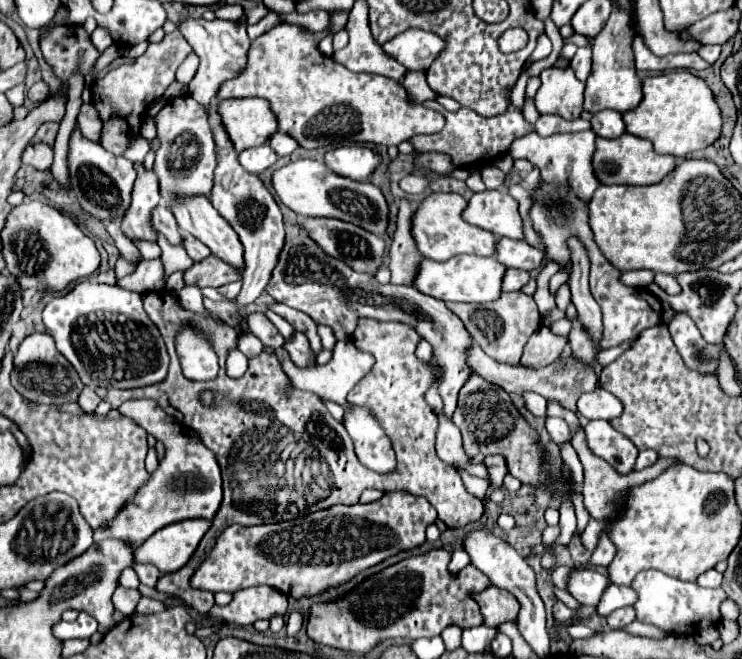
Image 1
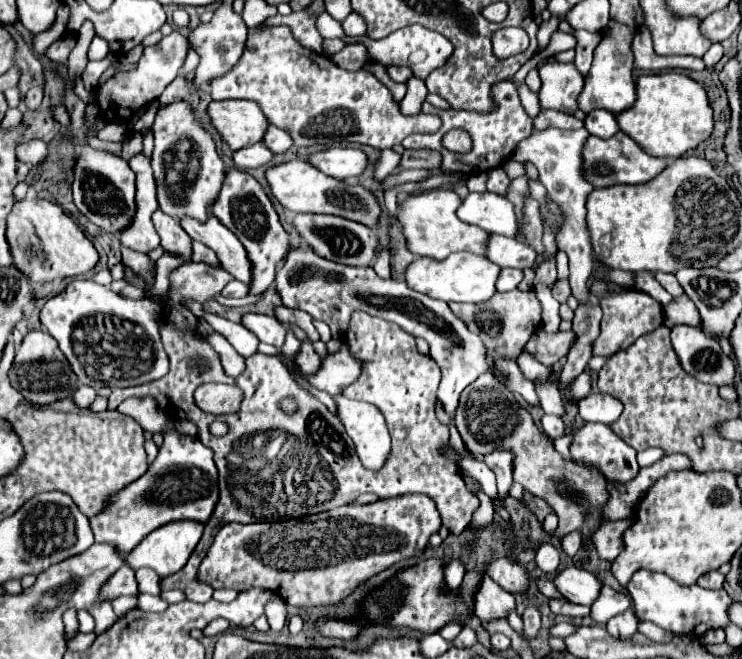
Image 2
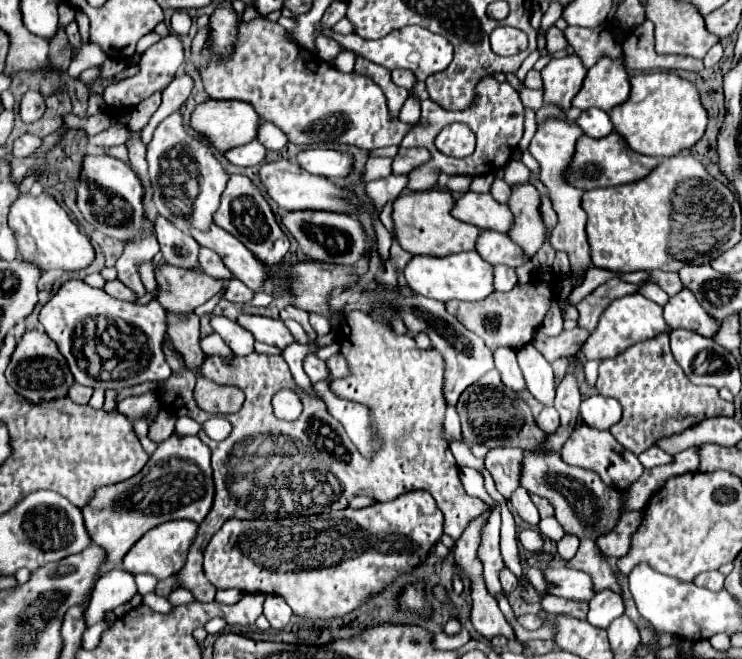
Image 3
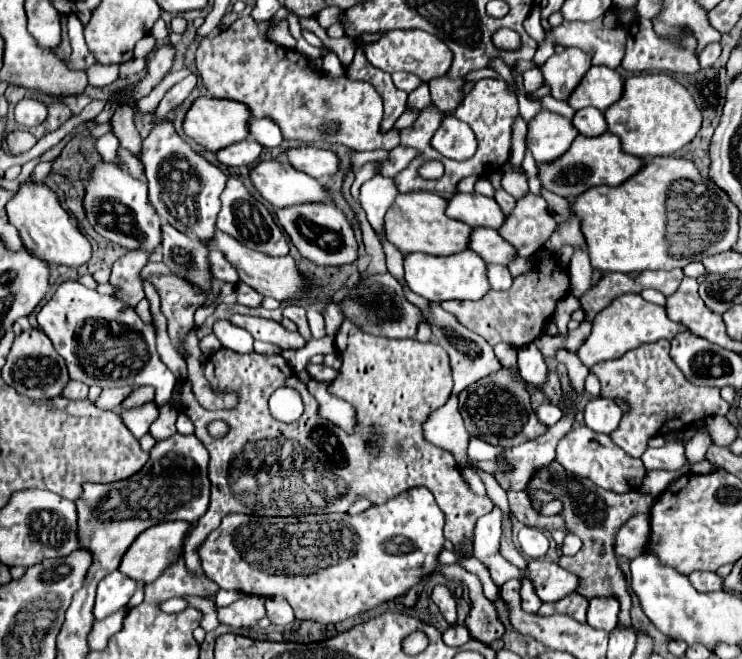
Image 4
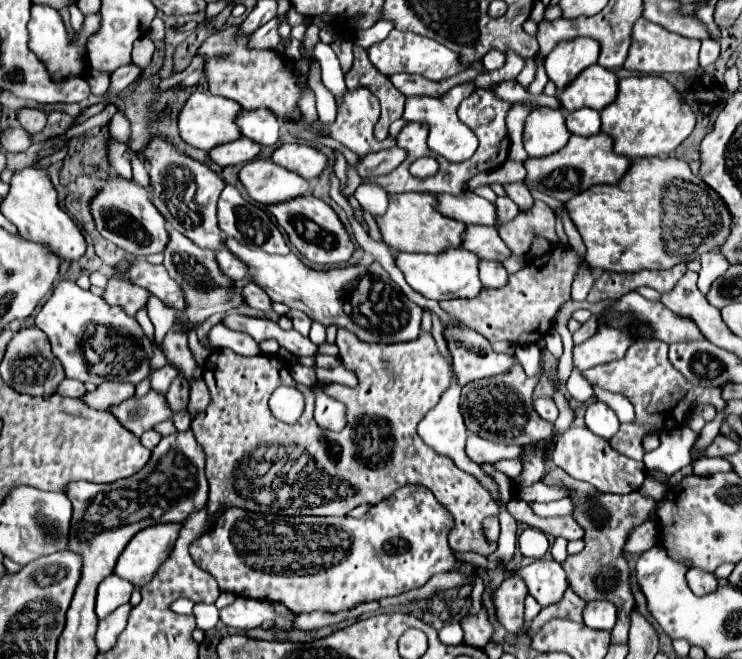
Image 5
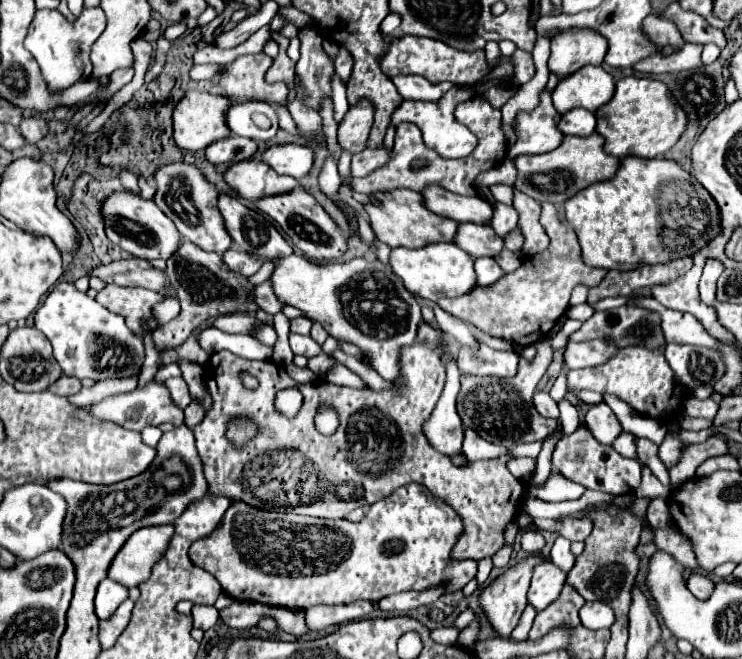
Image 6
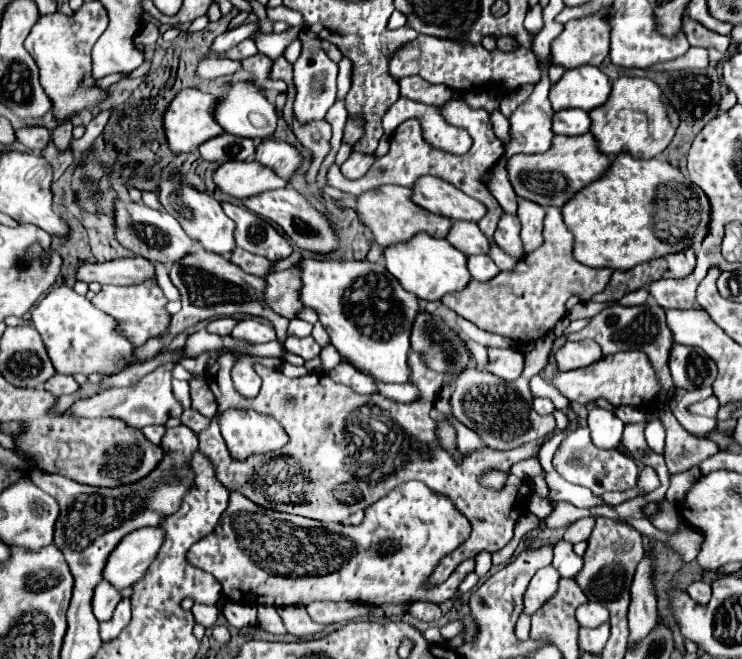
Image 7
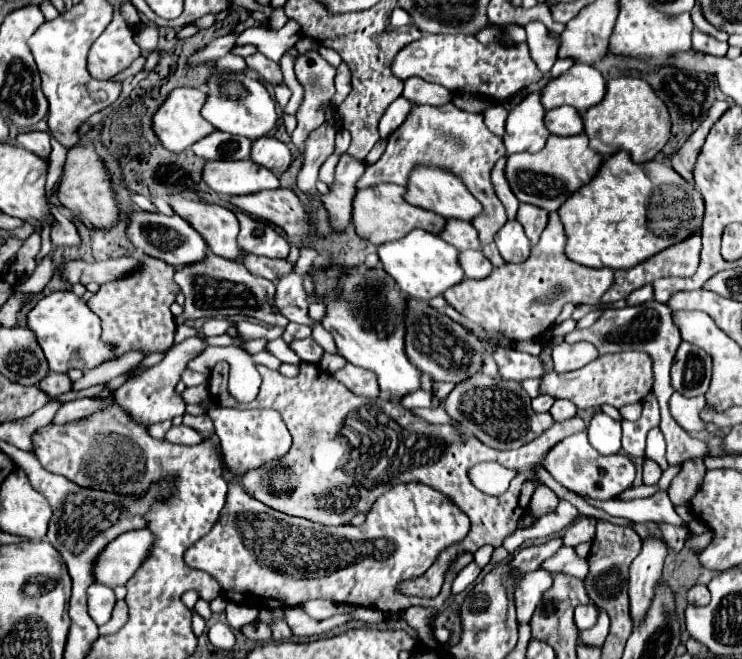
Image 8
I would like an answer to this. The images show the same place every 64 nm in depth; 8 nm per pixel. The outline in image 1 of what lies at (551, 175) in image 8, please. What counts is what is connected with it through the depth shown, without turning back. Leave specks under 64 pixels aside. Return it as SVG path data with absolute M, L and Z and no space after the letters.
M628 132L614 140L596 138L596 150L592 154L592 168L602 184L656 184L676 164L674 156L656 154L648 140L636 138Z

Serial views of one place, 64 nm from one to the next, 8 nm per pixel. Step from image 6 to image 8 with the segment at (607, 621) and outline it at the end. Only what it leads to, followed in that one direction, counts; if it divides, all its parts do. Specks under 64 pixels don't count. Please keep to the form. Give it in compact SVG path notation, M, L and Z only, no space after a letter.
M586 604L586 606L578 606L576 612L574 612L574 622L576 622L576 628L578 632L582 630L588 630L596 624L596 616L598 616L598 610L594 604Z

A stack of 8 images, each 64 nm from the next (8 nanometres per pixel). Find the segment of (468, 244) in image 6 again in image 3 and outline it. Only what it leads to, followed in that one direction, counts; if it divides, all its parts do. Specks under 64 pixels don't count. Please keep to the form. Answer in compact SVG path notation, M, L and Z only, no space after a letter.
M480 230L480 236L476 240L476 252L490 264L504 264L512 268L528 260L522 248L516 246L506 234L492 230Z

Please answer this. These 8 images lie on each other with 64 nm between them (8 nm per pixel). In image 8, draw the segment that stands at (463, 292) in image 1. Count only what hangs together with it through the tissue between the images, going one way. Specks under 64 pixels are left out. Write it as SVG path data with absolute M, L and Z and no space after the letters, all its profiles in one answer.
M412 230L408 236L396 242L380 244L376 254L382 262L382 268L398 282L402 292L418 300L430 300L464 278L464 272L458 266L458 250L448 246L436 234L424 230Z

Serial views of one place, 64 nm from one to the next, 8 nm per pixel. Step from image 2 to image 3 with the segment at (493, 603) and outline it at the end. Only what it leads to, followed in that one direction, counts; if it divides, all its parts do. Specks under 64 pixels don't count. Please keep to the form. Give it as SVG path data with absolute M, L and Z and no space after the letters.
M496 502L482 526L478 560L484 566L484 581L490 595L501 594L500 572L506 568L500 552L501 506Z

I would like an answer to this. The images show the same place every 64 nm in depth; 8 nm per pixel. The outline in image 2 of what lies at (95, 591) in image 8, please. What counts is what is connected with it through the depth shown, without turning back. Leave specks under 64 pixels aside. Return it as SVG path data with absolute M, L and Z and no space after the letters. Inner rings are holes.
M122 566L116 570L100 588L100 600L112 602L120 596L136 596L138 594L138 584L134 578L134 570L130 566ZM78 610L78 620L80 620L80 632L92 632L96 626L96 620L88 610Z

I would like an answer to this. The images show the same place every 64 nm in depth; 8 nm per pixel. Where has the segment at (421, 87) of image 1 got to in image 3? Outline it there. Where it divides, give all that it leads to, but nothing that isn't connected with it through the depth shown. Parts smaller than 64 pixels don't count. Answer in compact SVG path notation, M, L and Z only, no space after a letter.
M410 92L408 100L404 102L398 118L400 118L400 122L410 124L410 126L418 122L418 118L420 118L420 102L418 102L418 100L412 100L412 92Z

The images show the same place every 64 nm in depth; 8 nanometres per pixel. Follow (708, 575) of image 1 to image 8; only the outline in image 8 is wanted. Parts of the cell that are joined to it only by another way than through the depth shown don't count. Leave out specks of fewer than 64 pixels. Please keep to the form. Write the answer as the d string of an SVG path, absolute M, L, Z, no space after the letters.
M692 586L688 590L688 602L694 606L706 606L710 602L710 592L706 586Z

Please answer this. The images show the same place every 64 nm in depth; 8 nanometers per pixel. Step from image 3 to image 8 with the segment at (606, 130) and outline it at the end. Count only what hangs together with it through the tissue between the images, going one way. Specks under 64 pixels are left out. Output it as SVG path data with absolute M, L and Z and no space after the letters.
M558 106L554 110L548 110L544 116L544 124L556 136L576 136L584 130L582 116L572 106Z

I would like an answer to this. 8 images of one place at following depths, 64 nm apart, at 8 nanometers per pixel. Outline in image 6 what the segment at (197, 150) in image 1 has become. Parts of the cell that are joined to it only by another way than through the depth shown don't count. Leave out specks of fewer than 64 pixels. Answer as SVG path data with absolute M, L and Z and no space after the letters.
M168 164L156 172L158 192L154 196L156 206L176 222L180 234L202 250L224 254L232 246L232 238L224 224L224 218L218 210L218 192L216 188L190 164Z

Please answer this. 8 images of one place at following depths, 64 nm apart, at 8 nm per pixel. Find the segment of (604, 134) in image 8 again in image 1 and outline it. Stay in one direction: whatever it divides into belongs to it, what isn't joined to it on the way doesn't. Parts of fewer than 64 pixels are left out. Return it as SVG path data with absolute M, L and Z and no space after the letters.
M666 72L660 76L650 76L642 80L642 102L624 112L622 120L626 132L644 140L652 140L658 154L672 154L676 158L686 156L694 150L704 150L720 138L720 110L712 96L712 90L702 78L690 72Z

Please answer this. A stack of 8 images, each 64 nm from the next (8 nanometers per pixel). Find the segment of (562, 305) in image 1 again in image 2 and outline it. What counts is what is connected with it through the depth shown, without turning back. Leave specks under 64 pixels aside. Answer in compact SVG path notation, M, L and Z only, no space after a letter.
M568 279L556 281L552 287L552 294L560 304L567 303L571 295L571 288Z

